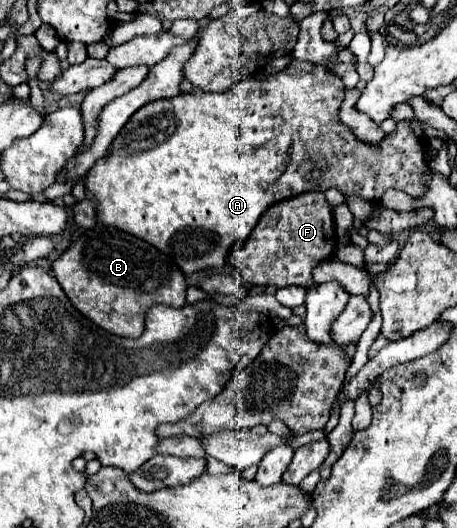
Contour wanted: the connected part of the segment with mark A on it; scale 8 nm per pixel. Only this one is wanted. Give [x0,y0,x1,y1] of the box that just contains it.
[87,59,431,273]

